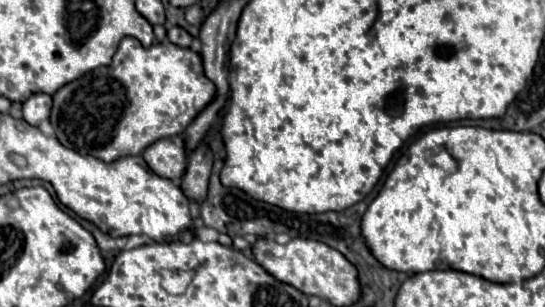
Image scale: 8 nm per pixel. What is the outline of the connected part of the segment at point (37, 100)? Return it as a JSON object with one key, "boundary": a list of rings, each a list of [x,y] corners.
{"boundary":[[[38,93],[24,103],[22,113],[30,125],[40,125],[40,121],[50,117],[50,109],[52,109],[52,97],[46,93]]]}

